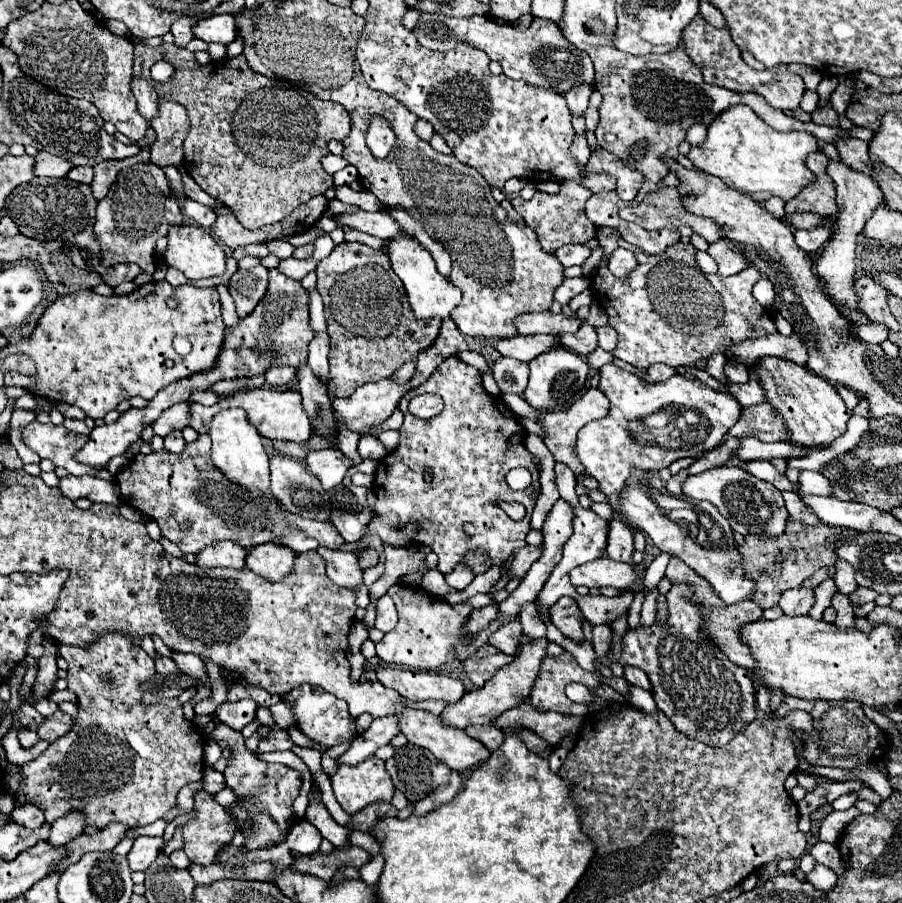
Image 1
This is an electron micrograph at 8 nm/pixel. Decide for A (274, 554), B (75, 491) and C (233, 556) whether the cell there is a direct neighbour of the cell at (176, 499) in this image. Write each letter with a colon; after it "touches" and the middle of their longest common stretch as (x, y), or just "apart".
A: touches (260, 544)
B: touches (118, 489)
C: touches (224, 540)

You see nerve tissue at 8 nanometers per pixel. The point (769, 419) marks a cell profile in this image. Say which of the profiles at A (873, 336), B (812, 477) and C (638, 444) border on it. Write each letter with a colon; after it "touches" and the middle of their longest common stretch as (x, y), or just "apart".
A: apart
B: apart
C: touches (735, 422)

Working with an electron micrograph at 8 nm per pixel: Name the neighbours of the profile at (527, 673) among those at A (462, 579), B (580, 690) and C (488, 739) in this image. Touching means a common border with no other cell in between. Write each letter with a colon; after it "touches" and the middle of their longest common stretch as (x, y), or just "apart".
A: apart
B: apart
C: touches (478, 725)

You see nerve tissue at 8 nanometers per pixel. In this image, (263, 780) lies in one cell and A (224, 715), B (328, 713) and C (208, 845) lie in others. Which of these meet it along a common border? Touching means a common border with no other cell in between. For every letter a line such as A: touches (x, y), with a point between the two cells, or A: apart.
A: touches (230, 727)
B: apart
C: touches (232, 817)

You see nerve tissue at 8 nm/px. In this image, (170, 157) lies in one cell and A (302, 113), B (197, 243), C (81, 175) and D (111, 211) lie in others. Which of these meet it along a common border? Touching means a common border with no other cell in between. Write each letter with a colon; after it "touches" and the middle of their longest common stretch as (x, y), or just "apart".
A: touches (189, 123)
B: apart
C: apart
D: touches (156, 164)

